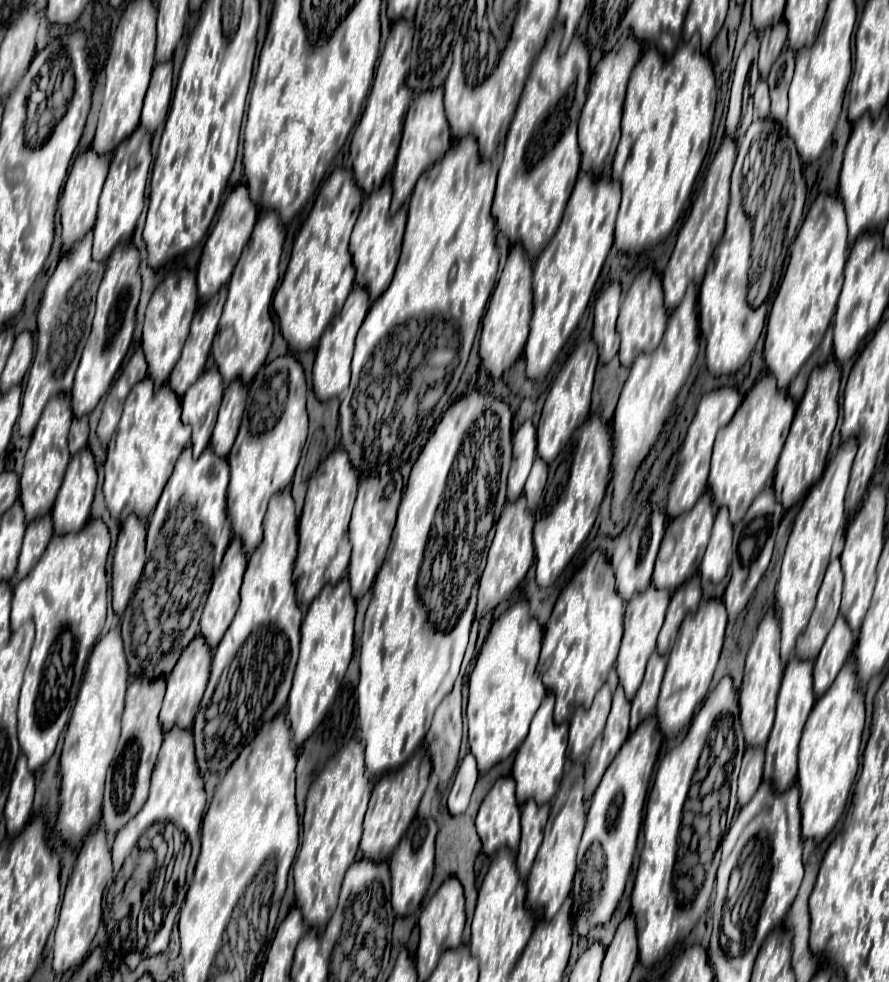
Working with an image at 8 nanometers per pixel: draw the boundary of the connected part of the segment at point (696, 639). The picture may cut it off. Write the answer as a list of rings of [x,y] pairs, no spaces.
[[[721,598],[701,602],[699,610],[695,610],[695,614],[687,614],[687,618],[683,620],[675,646],[667,656],[667,668],[657,702],[657,720],[663,734],[679,734],[685,726],[689,726],[695,710],[703,702],[721,654],[725,624],[727,612]]]

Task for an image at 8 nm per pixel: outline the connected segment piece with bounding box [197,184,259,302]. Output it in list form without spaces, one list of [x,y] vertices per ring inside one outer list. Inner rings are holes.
[[[237,184],[225,196],[225,200],[221,204],[221,210],[219,210],[219,216],[217,216],[217,222],[215,222],[215,226],[211,228],[211,232],[209,232],[209,236],[205,240],[205,246],[203,246],[203,252],[201,252],[201,258],[199,258],[199,266],[197,266],[199,302],[209,300],[209,296],[217,294],[217,290],[231,278],[231,272],[233,272],[233,268],[235,268],[235,264],[237,264],[237,260],[241,256],[241,250],[243,250],[243,246],[247,244],[247,240],[251,236],[257,214],[259,214],[259,208],[251,200],[247,186]]]

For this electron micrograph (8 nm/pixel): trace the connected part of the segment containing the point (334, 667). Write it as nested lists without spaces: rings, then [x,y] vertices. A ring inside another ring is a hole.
[[[343,576],[335,586],[323,586],[301,622],[301,650],[287,704],[287,718],[291,722],[295,744],[303,744],[313,734],[335,700],[339,684],[353,656],[353,620],[355,598],[349,592],[347,576]]]

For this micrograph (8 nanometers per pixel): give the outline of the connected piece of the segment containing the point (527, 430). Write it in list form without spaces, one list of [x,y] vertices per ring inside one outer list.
[[[525,420],[519,430],[513,434],[513,464],[509,470],[509,480],[507,480],[507,498],[515,500],[517,496],[523,494],[523,484],[529,476],[533,458],[535,458],[535,448],[537,448],[537,436],[535,436],[535,426],[531,420]]]

